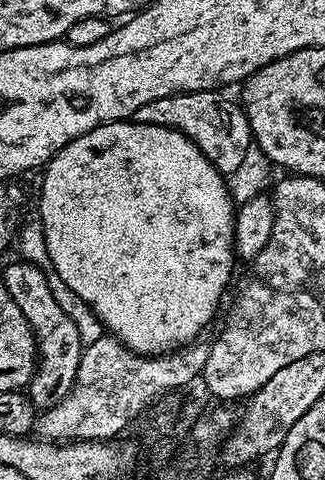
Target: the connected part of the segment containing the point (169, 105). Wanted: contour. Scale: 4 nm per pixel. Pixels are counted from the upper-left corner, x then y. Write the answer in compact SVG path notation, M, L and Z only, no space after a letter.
M203 90L162 96L150 100L150 104L142 104L134 118L142 124L169 126L182 132L204 153L206 160L210 160L210 164L218 168L220 174L227 176L234 172L234 168L242 165L246 152L254 145L254 139L243 105L236 100L231 102L222 95L223 93L214 90Z

